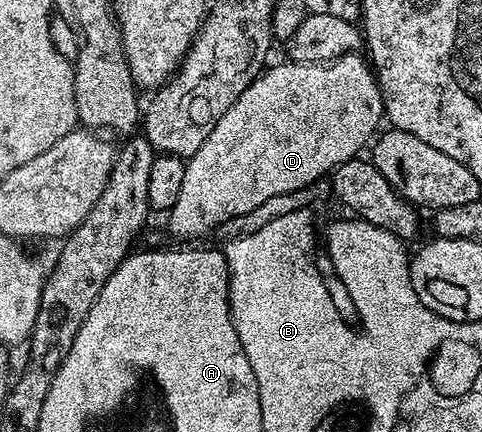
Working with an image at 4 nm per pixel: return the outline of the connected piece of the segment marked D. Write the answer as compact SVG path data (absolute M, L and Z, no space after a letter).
M360 54L340 56L337 60L329 60L327 64L283 62L284 64L274 65L275 63L273 63L267 70L261 72L260 77L253 84L246 86L246 90L242 90L242 94L234 102L234 106L230 106L230 110L226 110L226 114L222 114L222 118L218 118L218 126L214 126L214 130L210 130L210 138L206 138L206 142L202 142L202 146L198 146L198 150L193 156L187 157L186 174L182 178L182 191L178 194L178 202L166 216L169 230L180 239L177 241L199 241L196 240L199 236L204 236L207 232L215 233L217 226L222 222L226 222L230 218L238 218L238 214L247 214L248 211L257 208L261 202L275 198L277 194L290 194L294 190L307 188L308 185L325 179L339 164L353 159L359 153L356 151L364 143L367 145L377 135L378 129L381 127L381 125L379 126L380 120L382 124L385 119L384 98L380 93L380 84L376 80L371 63L363 55L361 56Z

